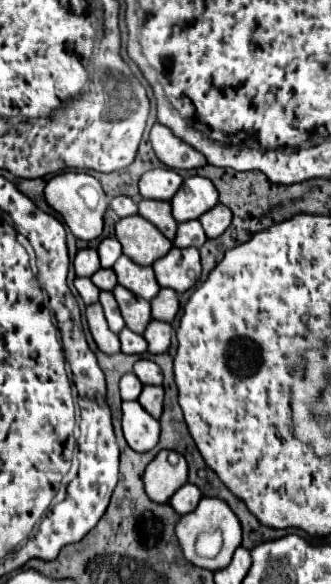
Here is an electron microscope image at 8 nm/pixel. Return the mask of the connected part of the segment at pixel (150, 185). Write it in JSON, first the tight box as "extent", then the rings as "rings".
{"extent":[140,169,182,201],"rings":[[[152,169],[140,177],[140,195],[146,199],[170,201],[180,185],[182,177],[172,169]]]}

